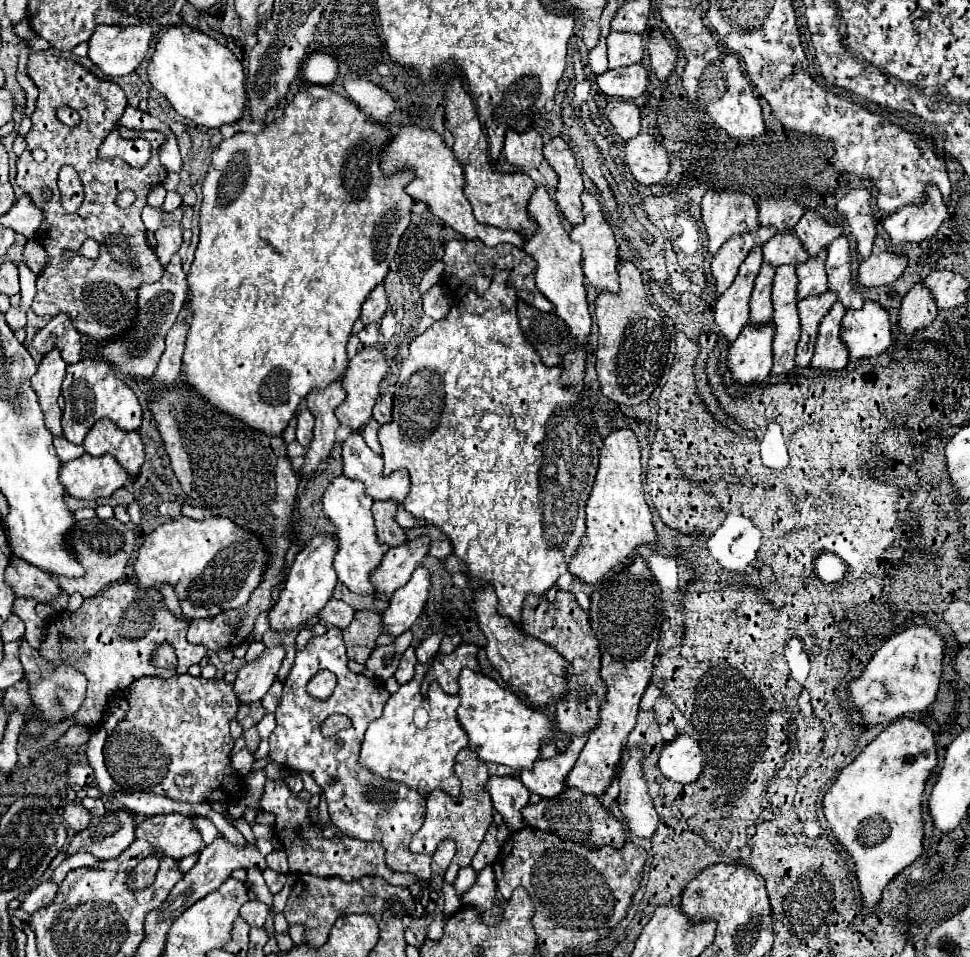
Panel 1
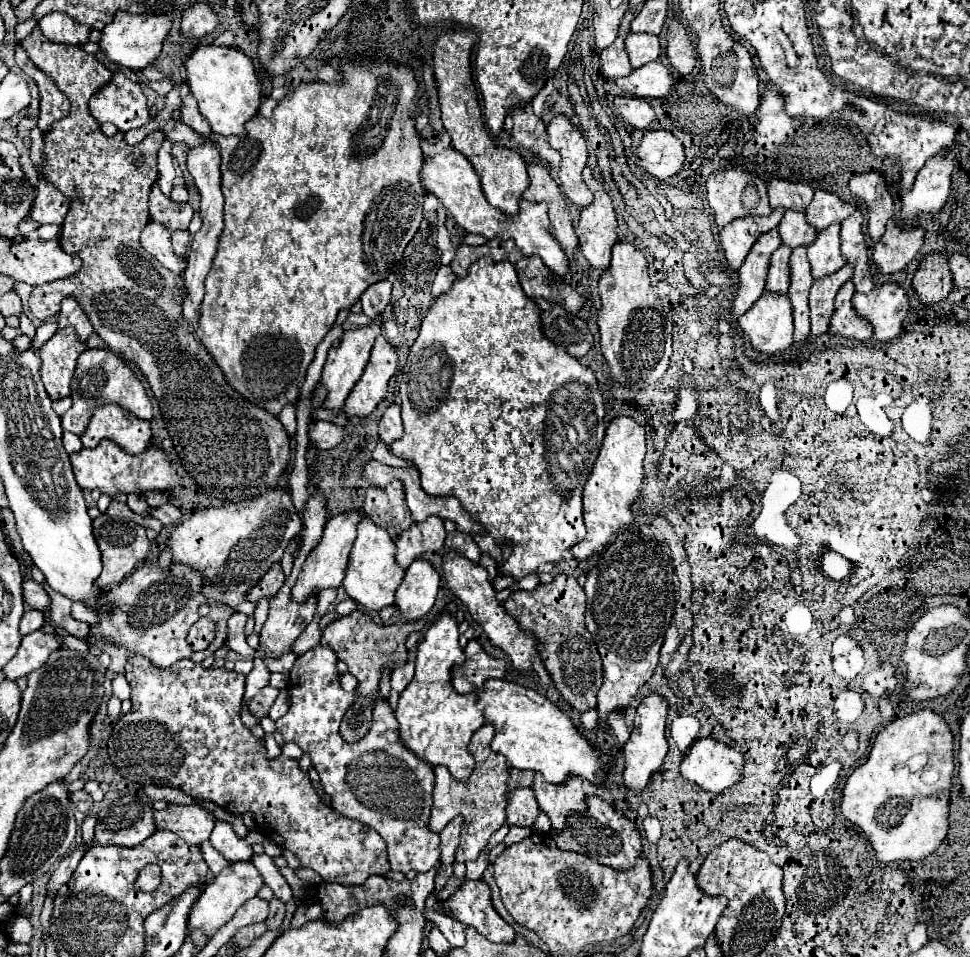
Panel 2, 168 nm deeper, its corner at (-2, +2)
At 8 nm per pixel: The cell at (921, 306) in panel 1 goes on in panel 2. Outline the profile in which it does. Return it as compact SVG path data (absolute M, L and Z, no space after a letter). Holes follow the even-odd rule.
M932 253L922 257L912 285L924 303L942 301L954 289L952 273L948 267L948 253Z

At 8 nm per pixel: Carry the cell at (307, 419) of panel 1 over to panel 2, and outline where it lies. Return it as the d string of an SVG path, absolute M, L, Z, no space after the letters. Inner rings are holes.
M314 421L312 427L308 429L308 439L310 439L310 443L316 443L318 449L334 449L342 443L344 429L336 423Z

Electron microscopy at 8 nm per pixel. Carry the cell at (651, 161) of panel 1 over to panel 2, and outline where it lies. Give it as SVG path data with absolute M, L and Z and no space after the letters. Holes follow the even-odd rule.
M646 131L640 145L638 145L638 155L644 167L650 167L650 173L658 179L668 179L676 175L684 163L684 145L670 133L670 131Z

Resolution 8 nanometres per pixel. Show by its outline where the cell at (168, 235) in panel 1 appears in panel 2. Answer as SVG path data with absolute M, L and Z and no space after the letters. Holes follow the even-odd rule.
M158 185L150 191L150 217L162 225L166 225L170 231L176 229L188 229L188 223L194 215L194 209L188 203L174 203L172 199L166 199Z

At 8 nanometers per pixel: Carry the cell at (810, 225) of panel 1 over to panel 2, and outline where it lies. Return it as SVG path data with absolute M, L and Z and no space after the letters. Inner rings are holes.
M816 189L814 199L806 209L806 219L810 225L814 225L818 231L826 229L834 221L844 221L856 211L854 201L842 201L838 195L830 191Z

